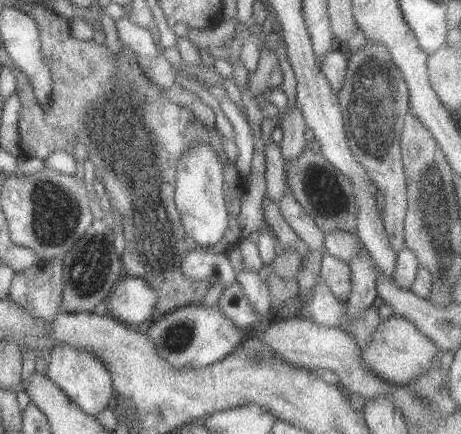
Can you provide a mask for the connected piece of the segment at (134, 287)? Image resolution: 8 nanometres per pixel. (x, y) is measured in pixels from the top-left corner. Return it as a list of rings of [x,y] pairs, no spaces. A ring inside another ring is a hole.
[[[122,276],[104,301],[112,318],[135,327],[150,320],[157,298],[156,289],[150,287],[146,280]]]

